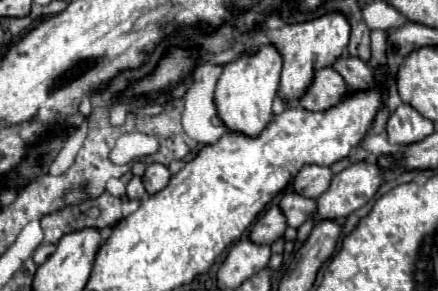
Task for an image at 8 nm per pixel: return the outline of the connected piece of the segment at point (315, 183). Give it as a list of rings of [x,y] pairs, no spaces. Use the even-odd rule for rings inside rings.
[[[306,165],[304,169],[300,169],[300,173],[294,177],[294,191],[304,195],[304,197],[312,197],[318,199],[322,193],[328,191],[328,185],[332,181],[332,171],[330,167],[322,167],[322,165]]]

